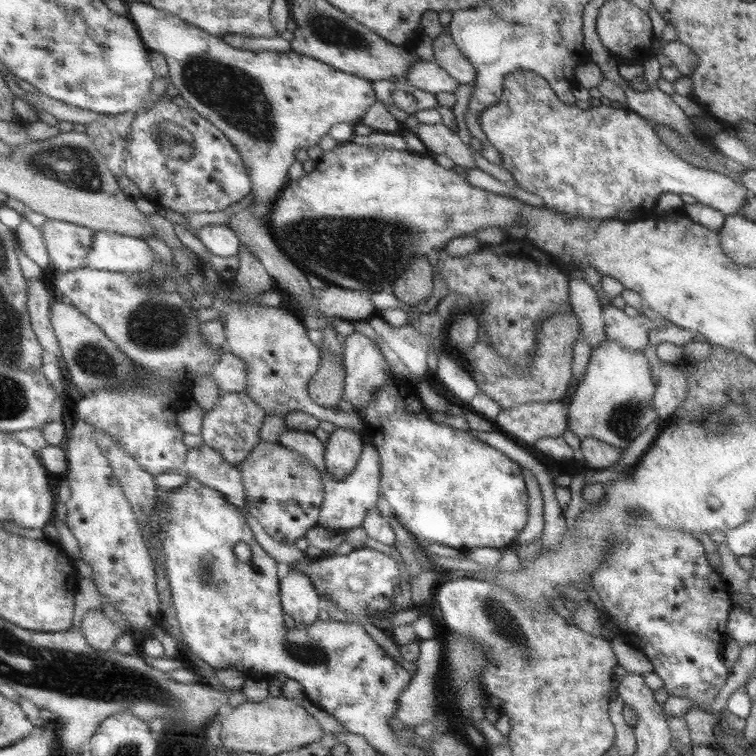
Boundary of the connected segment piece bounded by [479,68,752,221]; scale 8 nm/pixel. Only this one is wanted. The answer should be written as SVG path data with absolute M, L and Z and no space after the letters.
M523 68L506 75L501 99L488 108L488 110L484 110L484 112L480 114L479 125L485 132L490 144L495 146L496 150L500 153L503 162L501 167L506 168L506 170L512 174L515 182L524 190L533 192L536 196L540 196L548 209L553 209L560 213L568 213L569 215L576 214L576 216L584 218L598 218L598 220L618 219L621 221L634 221L645 218L647 214L653 212L658 197L662 193L671 192L679 195L689 194L690 196L694 196L694 198L698 200L698 203L711 206L723 212L725 215L741 214L741 206L747 203L749 197L752 196L752 193L742 183L732 180L729 176L721 172L699 168L684 161L681 156L677 155L673 150L670 150L663 140L660 140L660 137L654 132L652 121L644 119L644 117L638 115L638 113L626 107L621 109L613 108L613 105L591 106L589 110L580 110L575 104L564 104L563 101L556 96L556 93L543 76L537 75L535 72L529 70L524 70Z

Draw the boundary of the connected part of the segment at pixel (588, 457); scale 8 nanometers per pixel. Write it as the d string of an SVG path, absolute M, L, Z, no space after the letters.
M587 436L581 438L579 452L582 453L582 460L587 466L593 470L602 470L617 464L623 450L593 436Z

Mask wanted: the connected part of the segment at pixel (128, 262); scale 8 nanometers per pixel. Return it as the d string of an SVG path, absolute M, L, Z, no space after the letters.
M100 231L87 256L88 268L143 274L153 266L152 247L141 238Z

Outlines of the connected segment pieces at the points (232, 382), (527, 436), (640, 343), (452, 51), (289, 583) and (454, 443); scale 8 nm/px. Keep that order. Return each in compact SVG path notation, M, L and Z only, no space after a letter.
M229 351L224 352L220 361L213 366L211 378L224 393L240 393L246 389L247 364L233 356Z
M561 400L550 402L531 402L514 408L504 408L494 418L497 429L501 430L523 446L535 446L535 442L542 437L560 437L569 430L569 404Z
M606 306L603 312L604 327L606 327L606 335L610 340L614 342L620 342L624 348L628 348L630 352L642 352L649 346L649 334L653 330L664 330L666 326L670 326L670 322L666 321L662 316L659 316L664 321L664 325L659 325L656 320L648 319L644 314L639 314L636 318L630 318L620 308L614 308L613 306Z
M443 32L434 39L434 56L432 60L438 63L453 79L460 84L468 84L476 78L476 69L456 46L449 33Z
M290 567L288 575L282 578L279 585L283 611L295 620L295 626L310 626L320 618L320 613L323 611L323 602L312 586L309 576Z
M392 378L390 383L386 383L380 391L372 393L372 400L367 408L358 410L363 416L365 430L361 434L368 434L373 440L374 448L380 456L381 483L379 490L383 492L385 499L389 502L389 511L399 520L403 526L417 537L418 542L422 544L436 543L444 546L451 546L461 550L469 550L478 547L492 547L502 549L512 545L518 538L518 535L524 530L528 520L529 492L525 485L525 480L521 467L513 462L508 456L505 456L500 450L486 444L477 438L474 438L469 431L462 431L452 428L447 424L440 424L429 416L429 411L423 405L418 396L416 386L410 384L409 380Z

